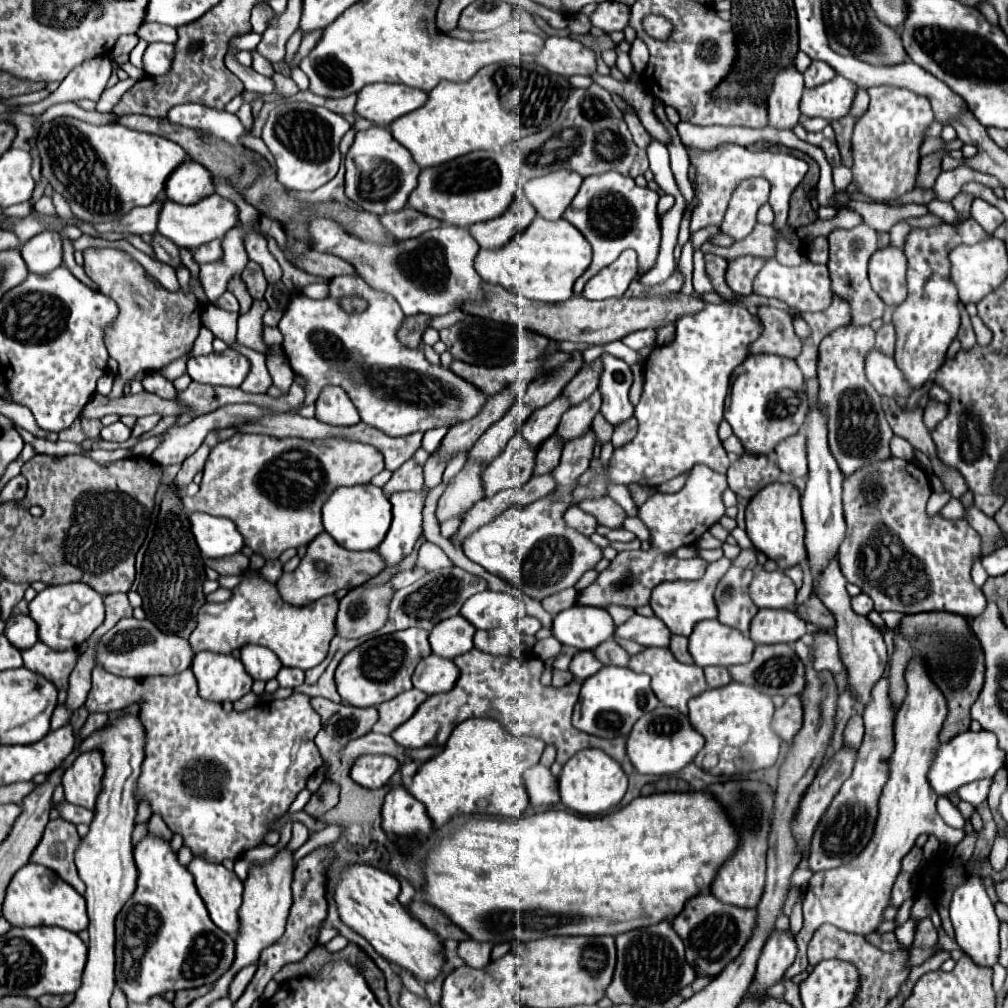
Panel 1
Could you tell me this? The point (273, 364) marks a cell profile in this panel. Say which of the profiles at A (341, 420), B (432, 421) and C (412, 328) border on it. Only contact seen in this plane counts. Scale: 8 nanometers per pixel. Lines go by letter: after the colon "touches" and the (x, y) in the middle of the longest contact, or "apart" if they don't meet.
A: apart
B: touches (289, 362)
C: apart

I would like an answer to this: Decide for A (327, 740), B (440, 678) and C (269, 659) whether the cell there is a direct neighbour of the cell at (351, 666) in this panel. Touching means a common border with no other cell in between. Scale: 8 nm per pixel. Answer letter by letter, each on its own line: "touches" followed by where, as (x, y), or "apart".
A: touches (357, 706)
B: touches (415, 667)
C: apart

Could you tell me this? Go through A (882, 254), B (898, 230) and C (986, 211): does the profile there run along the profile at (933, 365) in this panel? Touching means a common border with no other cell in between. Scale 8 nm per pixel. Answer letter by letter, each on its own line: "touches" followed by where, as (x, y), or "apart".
A: touches (906, 278)
B: touches (905, 237)
C: touches (981, 226)

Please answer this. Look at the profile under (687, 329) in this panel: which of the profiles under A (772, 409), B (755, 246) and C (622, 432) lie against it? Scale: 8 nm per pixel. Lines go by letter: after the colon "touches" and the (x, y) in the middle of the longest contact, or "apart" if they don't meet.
A: touches (730, 384)
B: apart
C: touches (634, 436)

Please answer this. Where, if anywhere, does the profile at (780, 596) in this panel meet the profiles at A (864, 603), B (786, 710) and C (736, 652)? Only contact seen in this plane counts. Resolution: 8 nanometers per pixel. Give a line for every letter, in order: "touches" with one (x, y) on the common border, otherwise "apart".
A: apart
B: apart
C: apart

